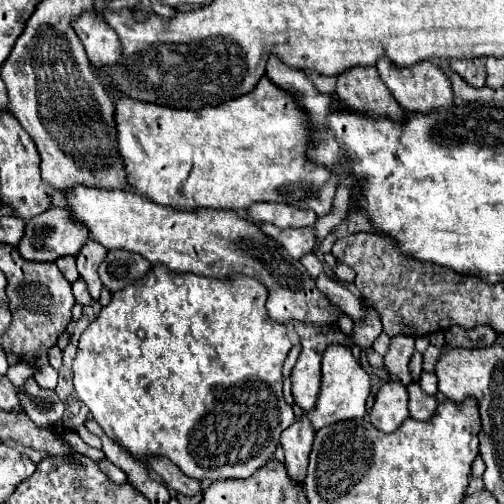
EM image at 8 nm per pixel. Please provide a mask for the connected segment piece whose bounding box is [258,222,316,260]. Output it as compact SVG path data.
M258 222L258 228L274 238L276 242L280 242L288 254L294 258L294 260L300 260L304 254L312 252L314 248L314 242L316 242L316 236L314 236L314 230L312 228L300 228L300 230L280 230L272 224L264 224L264 222Z

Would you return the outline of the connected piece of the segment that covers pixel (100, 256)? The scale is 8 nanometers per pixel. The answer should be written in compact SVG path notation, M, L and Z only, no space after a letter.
M88 240L88 242L82 246L80 254L76 256L78 272L80 272L80 276L86 280L88 290L90 290L90 296L92 296L94 300L100 298L100 292L102 292L102 288L104 288L102 282L100 282L100 276L98 276L98 266L100 266L100 262L106 258L106 254L108 254L108 250L106 250L100 242Z

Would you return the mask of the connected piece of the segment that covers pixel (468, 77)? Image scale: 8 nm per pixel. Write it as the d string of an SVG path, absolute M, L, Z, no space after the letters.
M476 58L476 60L452 60L450 68L454 72L458 72L474 88L482 88L486 84L484 58Z

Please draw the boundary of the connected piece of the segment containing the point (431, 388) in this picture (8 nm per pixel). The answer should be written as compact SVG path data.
M423 371L420 376L420 386L428 392L428 394L436 394L438 392L438 378L432 372Z

